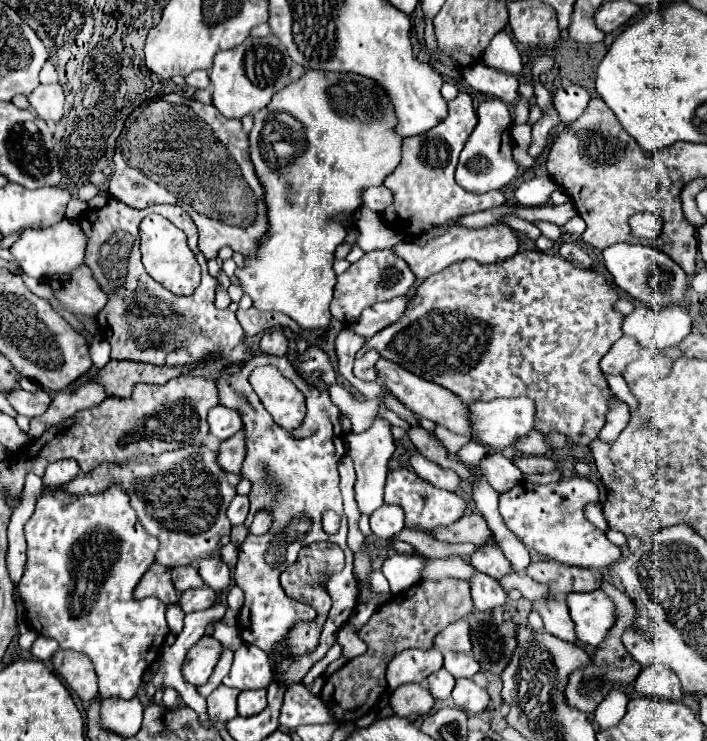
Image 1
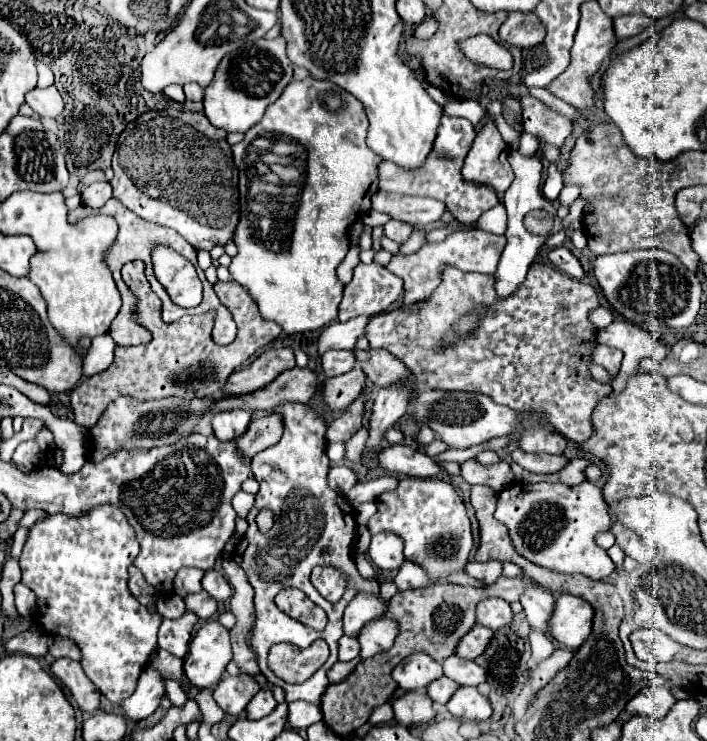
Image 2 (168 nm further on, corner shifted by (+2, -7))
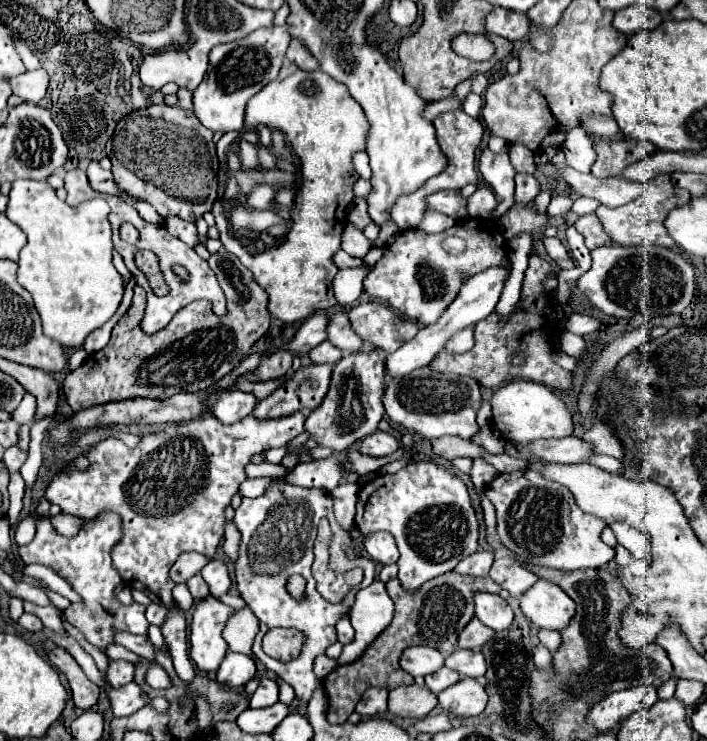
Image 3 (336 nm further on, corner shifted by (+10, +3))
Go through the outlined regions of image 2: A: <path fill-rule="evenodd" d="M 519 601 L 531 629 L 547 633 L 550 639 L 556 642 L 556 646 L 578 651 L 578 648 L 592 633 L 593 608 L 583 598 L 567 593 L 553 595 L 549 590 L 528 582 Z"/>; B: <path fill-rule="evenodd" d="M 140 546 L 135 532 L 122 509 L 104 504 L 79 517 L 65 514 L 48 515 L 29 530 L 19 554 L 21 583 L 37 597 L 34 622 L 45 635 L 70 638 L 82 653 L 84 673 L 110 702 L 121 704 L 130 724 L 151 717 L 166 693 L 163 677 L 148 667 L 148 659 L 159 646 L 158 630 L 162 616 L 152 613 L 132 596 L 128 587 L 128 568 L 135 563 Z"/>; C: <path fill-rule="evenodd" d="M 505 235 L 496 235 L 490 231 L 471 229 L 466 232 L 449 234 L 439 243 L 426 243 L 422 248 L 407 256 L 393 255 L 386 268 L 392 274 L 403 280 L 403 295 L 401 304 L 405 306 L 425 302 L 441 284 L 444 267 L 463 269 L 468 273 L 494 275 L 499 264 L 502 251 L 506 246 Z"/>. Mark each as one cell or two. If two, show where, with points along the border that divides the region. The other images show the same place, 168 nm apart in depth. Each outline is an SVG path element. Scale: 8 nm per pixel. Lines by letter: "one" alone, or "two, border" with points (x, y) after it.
A: two, border (555, 595), (554, 606), (547, 620), (548, 633)
B: two, border (146, 664), (138, 676), (135, 688), (121, 703)
C: one

